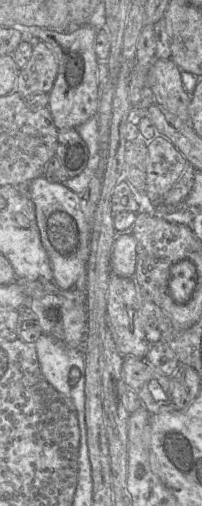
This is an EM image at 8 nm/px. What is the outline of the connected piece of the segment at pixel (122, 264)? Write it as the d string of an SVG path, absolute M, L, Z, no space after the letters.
M131 231L117 232L110 256L111 272L121 277L134 278L136 262L135 237Z

